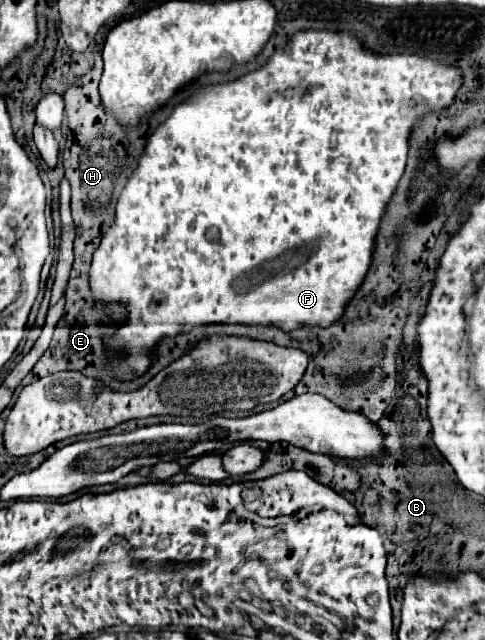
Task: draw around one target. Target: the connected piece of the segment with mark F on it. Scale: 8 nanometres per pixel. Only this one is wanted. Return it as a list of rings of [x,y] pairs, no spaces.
[[[305,30],[305,32],[297,32],[287,44],[285,48],[279,48],[265,66],[257,68],[255,72],[243,76],[241,80],[235,80],[235,82],[229,82],[229,84],[215,84],[215,86],[209,86],[209,88],[203,88],[199,90],[193,98],[189,98],[187,102],[179,104],[171,116],[149,136],[147,140],[147,146],[145,146],[145,152],[139,160],[139,166],[135,170],[135,174],[129,178],[123,194],[119,196],[119,202],[117,202],[117,214],[115,214],[115,222],[113,226],[109,228],[109,232],[105,234],[105,238],[101,240],[99,248],[95,250],[93,254],[93,264],[91,264],[91,288],[93,288],[93,298],[95,302],[109,302],[109,300],[117,300],[117,302],[123,302],[127,304],[127,323],[122,321],[122,318],[103,318],[103,324],[117,324],[119,330],[115,334],[103,334],[101,338],[107,336],[109,338],[103,338],[103,341],[108,341],[109,348],[113,348],[115,352],[119,352],[121,348],[127,350],[127,360],[123,362],[123,366],[119,368],[119,378],[131,378],[133,374],[143,374],[151,362],[149,358],[149,352],[151,348],[165,336],[175,336],[179,332],[187,332],[191,330],[191,326],[195,324],[207,324],[207,322],[245,322],[245,324],[275,324],[279,326],[281,330],[289,332],[297,326],[329,326],[333,322],[337,322],[343,314],[343,306],[351,300],[351,296],[355,294],[355,290],[359,288],[359,284],[363,282],[367,270],[369,270],[369,264],[371,264],[371,252],[373,252],[373,238],[377,234],[377,228],[379,228],[379,218],[385,210],[385,204],[387,200],[391,198],[403,170],[405,170],[405,164],[407,164],[407,138],[409,138],[409,130],[413,128],[413,124],[417,122],[419,116],[423,116],[425,112],[429,110],[435,110],[435,108],[445,108],[447,104],[451,104],[457,88],[461,84],[461,72],[459,68],[455,66],[449,66],[449,64],[441,64],[441,62],[435,62],[435,60],[429,60],[429,58],[421,58],[421,56],[415,56],[415,54],[397,54],[397,56],[379,56],[379,54],[373,54],[369,50],[363,50],[359,40],[355,40],[353,36],[347,36],[347,34],[337,34],[337,32],[329,32],[329,30]]]

